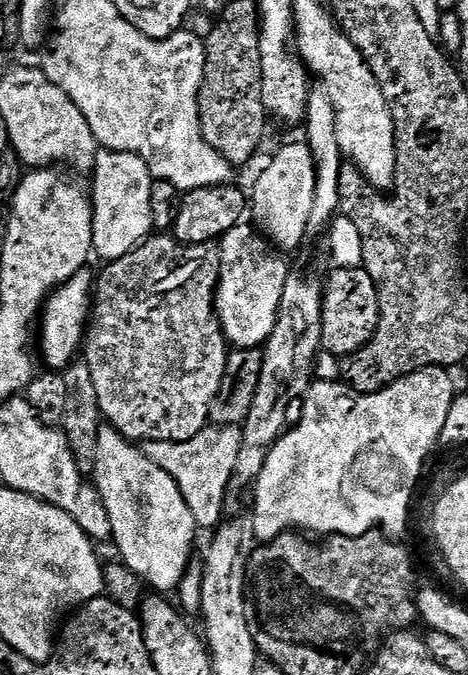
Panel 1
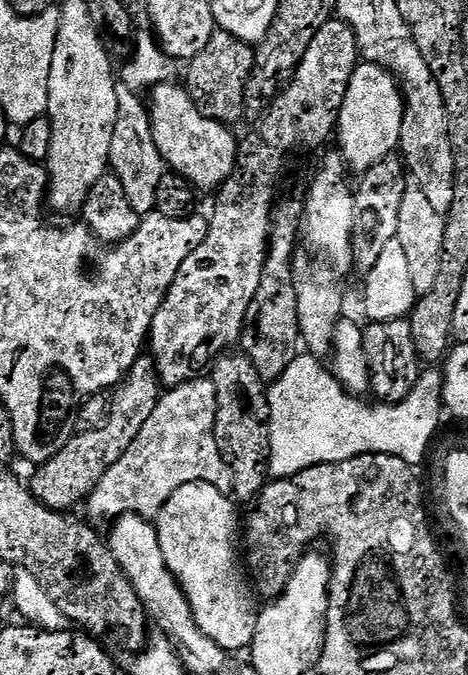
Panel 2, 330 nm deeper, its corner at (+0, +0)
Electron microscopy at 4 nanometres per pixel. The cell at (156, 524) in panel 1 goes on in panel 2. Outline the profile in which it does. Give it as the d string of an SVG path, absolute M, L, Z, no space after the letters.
M187 484L174 490L174 494L170 494L170 498L164 503L159 514L154 517L158 542L166 566L184 591L192 617L201 628L202 634L212 639L217 646L224 648L229 654L236 654L239 648L247 649L251 645L258 615L258 604L252 601L254 592L250 587L241 553L238 551L238 529L241 527L242 520L236 517L236 509L238 509L237 505L214 486Z

